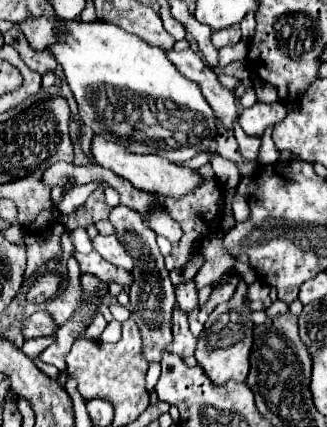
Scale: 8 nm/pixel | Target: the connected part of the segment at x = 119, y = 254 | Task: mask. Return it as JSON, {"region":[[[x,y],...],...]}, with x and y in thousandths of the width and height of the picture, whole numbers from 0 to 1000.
{"region":[[[294,553],[281,562],[281,576],[287,585],[330,614],[343,614],[349,623],[361,628],[379,628],[379,632],[404,632],[404,609],[385,600],[385,585],[373,581],[373,571],[355,562],[355,553]]]}

